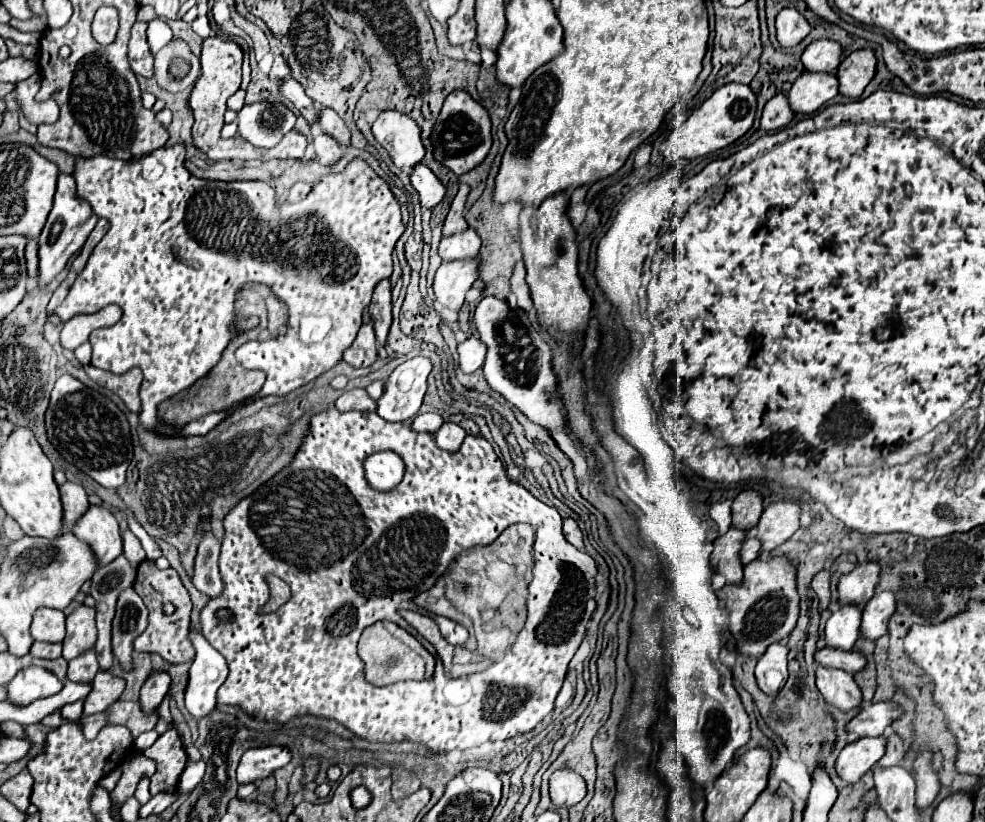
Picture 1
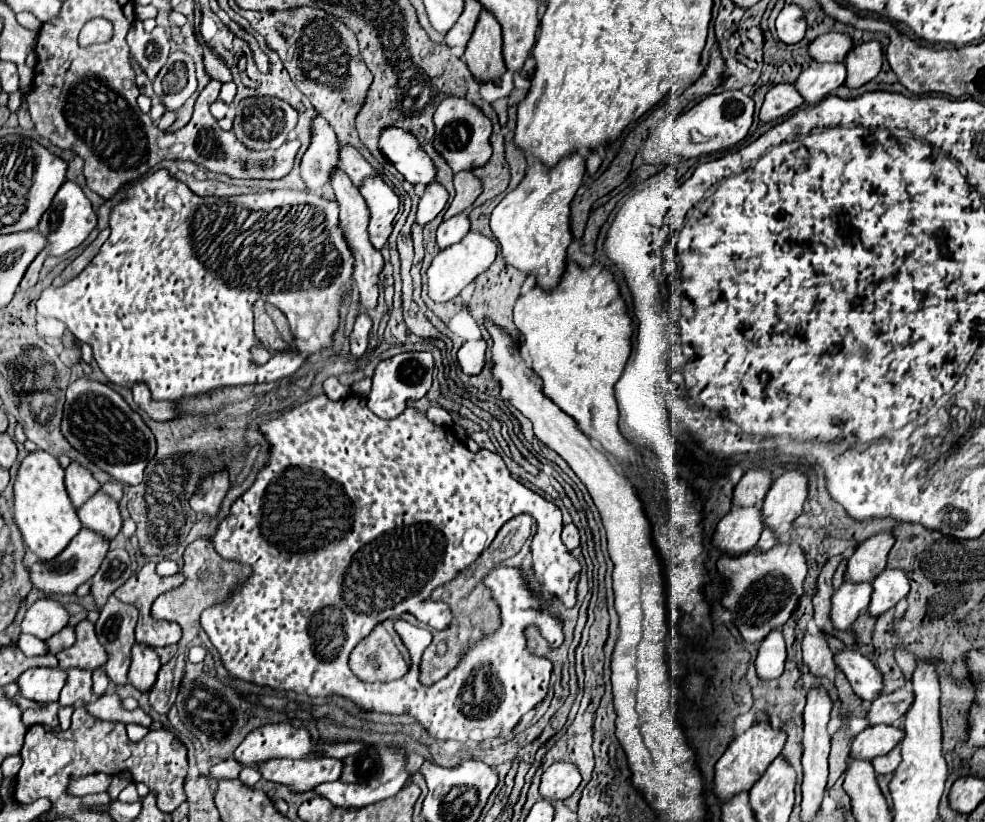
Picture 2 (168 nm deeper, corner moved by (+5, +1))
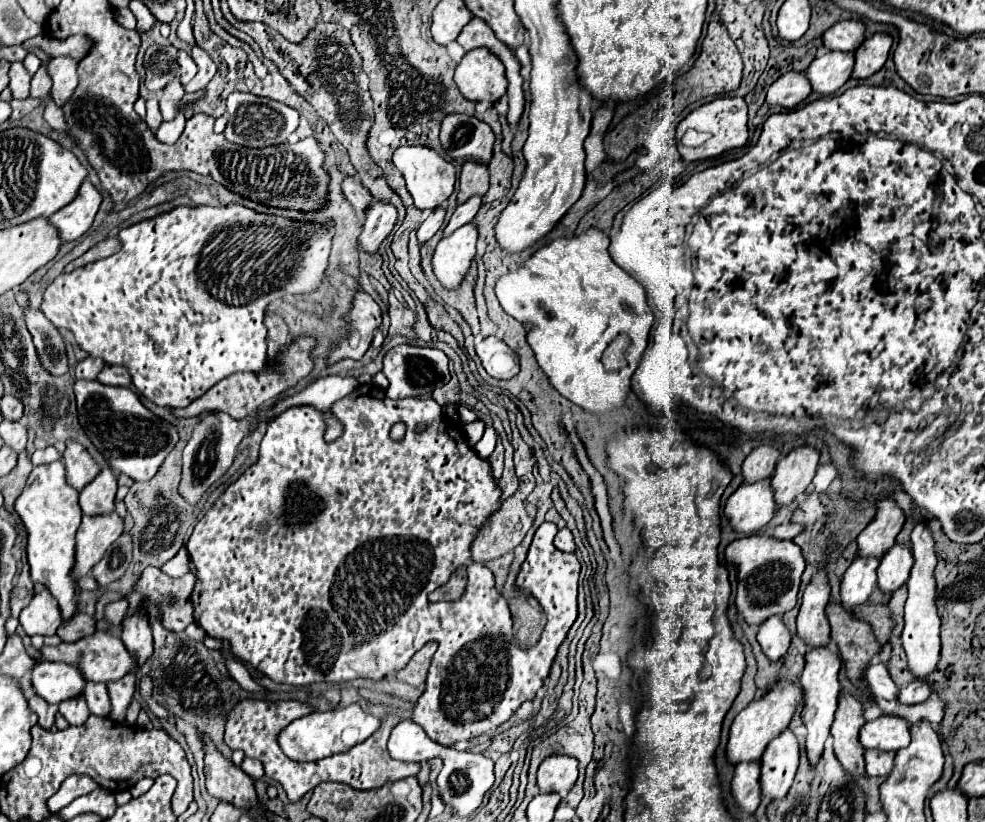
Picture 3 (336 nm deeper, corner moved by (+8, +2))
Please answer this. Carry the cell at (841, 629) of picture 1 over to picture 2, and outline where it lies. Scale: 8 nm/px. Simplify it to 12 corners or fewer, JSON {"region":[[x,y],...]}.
{"region":[[842,583],[832,595],[834,629],[852,627],[870,603],[872,583]]}

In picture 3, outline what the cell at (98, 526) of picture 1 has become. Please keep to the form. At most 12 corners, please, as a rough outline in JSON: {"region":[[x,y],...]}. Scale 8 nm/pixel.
{"region":[[103,468],[81,492],[83,514],[113,512],[117,474]]}

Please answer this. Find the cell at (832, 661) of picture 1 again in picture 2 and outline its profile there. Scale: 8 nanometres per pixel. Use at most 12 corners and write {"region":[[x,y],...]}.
{"region":[[858,649],[834,653],[854,693],[872,701],[882,689],[874,663]]}

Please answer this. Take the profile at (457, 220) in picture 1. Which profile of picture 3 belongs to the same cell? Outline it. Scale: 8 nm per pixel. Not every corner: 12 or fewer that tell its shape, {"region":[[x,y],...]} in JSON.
{"region":[[467,162],[459,178],[457,202],[489,190],[485,164]]}

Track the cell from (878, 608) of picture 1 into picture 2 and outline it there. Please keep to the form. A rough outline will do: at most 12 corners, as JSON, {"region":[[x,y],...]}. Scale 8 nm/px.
{"region":[[884,569],[872,581],[868,615],[896,607],[910,591],[898,569]]}

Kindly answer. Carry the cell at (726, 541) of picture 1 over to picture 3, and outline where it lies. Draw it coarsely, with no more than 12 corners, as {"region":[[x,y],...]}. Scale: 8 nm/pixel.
{"region":[[769,478],[741,484],[725,504],[739,534],[775,514]]}

